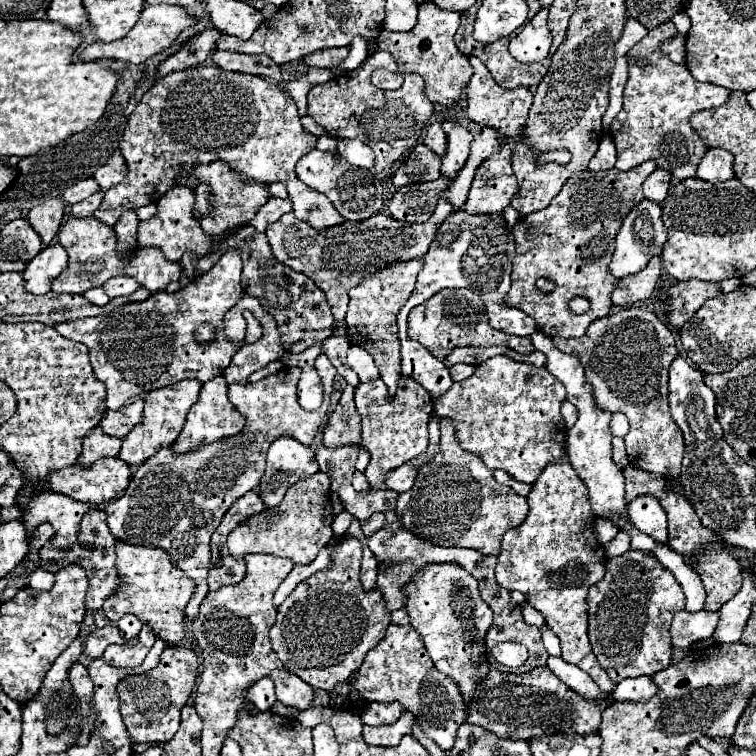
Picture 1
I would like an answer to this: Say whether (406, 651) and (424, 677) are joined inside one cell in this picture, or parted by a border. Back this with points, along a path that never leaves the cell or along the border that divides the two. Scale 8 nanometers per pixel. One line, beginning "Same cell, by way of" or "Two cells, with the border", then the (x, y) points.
Same cell, by way of (406, 669)

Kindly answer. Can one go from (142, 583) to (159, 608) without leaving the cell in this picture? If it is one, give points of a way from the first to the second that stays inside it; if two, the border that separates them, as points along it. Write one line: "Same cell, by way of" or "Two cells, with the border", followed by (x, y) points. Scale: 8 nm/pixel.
Same cell, by way of (153, 591)

